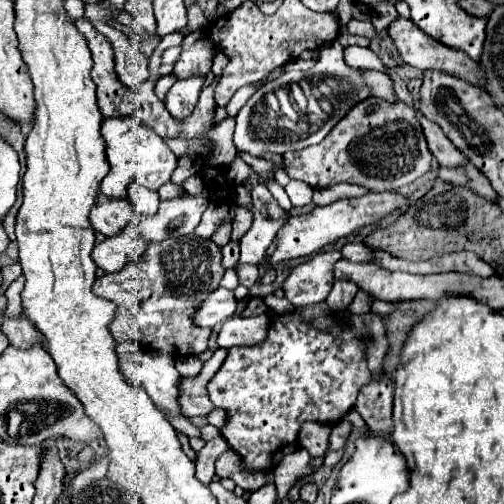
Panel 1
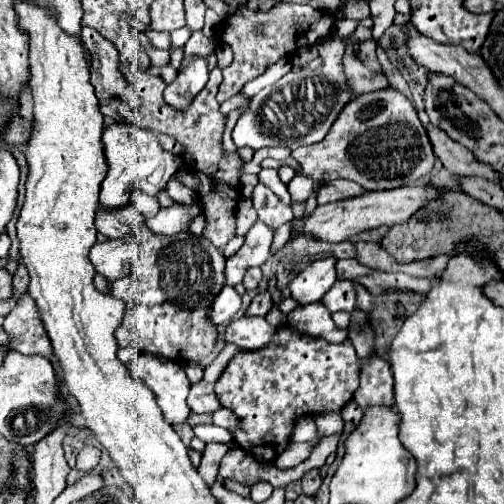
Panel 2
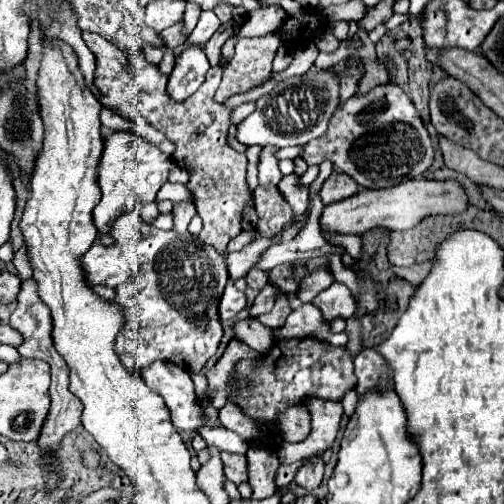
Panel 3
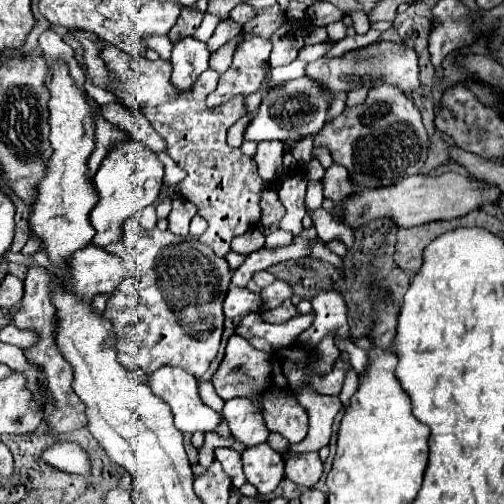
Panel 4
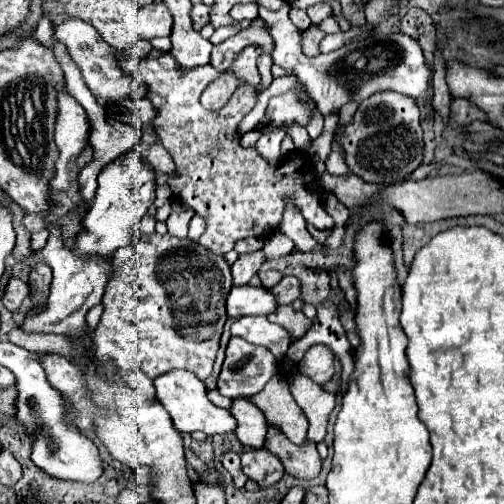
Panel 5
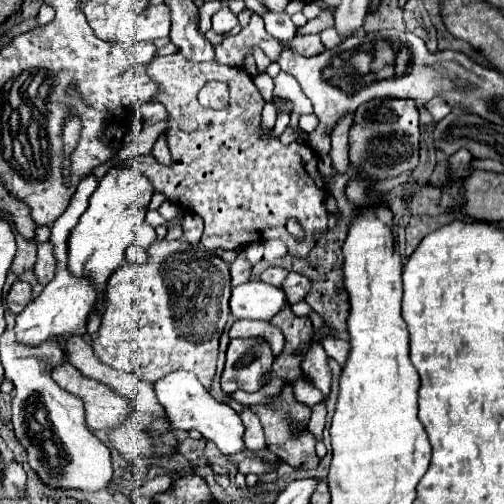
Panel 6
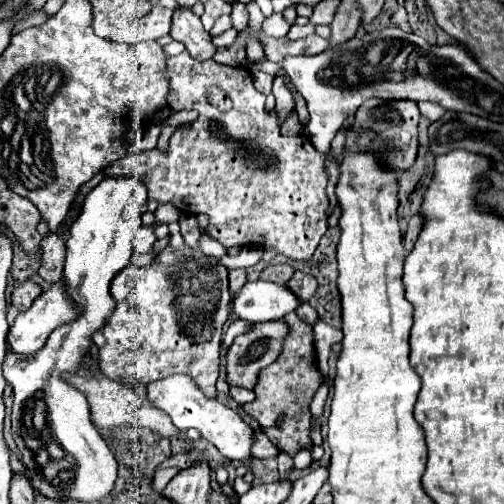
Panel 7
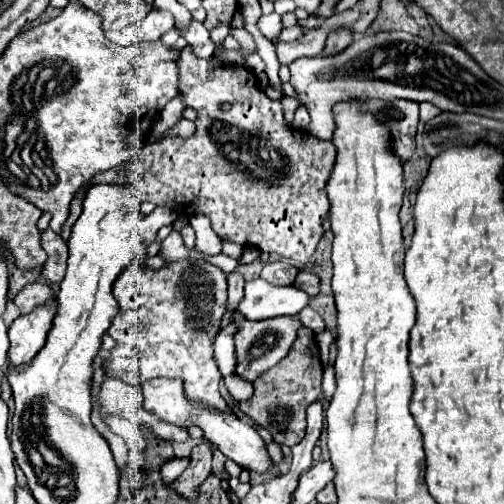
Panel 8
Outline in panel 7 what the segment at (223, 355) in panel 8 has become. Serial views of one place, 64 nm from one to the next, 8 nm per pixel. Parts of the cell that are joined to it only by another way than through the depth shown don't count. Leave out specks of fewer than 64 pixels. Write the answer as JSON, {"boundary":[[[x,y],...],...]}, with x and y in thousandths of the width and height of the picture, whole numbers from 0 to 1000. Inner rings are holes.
{"boundary":[[[464,635],[464,639],[456,643],[448,667],[444,667],[444,694],[456,690],[456,683],[460,683],[460,675],[464,675],[468,667],[488,663],[488,659],[496,659],[496,655],[500,655],[500,643],[492,643],[492,639],[484,639],[484,635]]]}

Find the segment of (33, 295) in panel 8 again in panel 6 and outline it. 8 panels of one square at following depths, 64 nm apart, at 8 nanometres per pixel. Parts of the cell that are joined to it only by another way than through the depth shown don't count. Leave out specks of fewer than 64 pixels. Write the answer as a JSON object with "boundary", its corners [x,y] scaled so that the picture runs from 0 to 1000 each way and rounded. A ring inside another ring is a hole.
{"boundary":[[[32,556],[12,587],[12,607],[28,619],[28,623],[40,623],[52,603],[60,599],[60,587],[63,587],[63,571],[56,560],[44,560],[44,556]]]}

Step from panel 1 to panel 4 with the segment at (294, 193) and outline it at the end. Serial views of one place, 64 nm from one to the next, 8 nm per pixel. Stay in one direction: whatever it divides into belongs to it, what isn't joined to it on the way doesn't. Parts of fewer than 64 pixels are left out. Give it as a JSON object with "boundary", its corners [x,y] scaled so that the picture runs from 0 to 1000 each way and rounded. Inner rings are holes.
{"boundary":[[[617,315],[611,323],[607,353],[611,353],[611,357],[635,359],[643,351],[645,341],[647,337],[643,337],[631,317]]]}

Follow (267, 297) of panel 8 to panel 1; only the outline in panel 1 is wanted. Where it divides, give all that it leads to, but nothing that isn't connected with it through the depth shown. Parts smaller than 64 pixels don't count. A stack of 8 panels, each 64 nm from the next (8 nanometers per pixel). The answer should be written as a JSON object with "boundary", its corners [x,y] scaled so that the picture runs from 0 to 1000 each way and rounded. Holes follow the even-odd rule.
{"boundary":[[[433,571],[393,603],[389,619],[381,623],[381,639],[401,651],[425,651],[440,643],[448,631],[464,627],[464,619],[468,619],[464,583],[448,571]]]}

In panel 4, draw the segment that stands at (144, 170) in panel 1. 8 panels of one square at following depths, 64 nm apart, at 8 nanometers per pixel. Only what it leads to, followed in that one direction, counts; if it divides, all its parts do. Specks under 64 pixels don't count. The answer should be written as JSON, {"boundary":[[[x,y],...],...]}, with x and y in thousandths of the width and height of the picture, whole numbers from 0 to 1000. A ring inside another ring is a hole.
{"boundary":[[[270,274],[250,282],[230,282],[202,317],[187,349],[198,397],[179,421],[179,440],[190,452],[183,484],[210,488],[218,480],[234,480],[238,444],[254,437],[254,429],[274,425],[282,413],[298,409],[313,393],[313,381],[321,373],[321,353],[325,353],[325,325],[313,317],[313,306],[302,302],[290,286],[282,286]]]}

